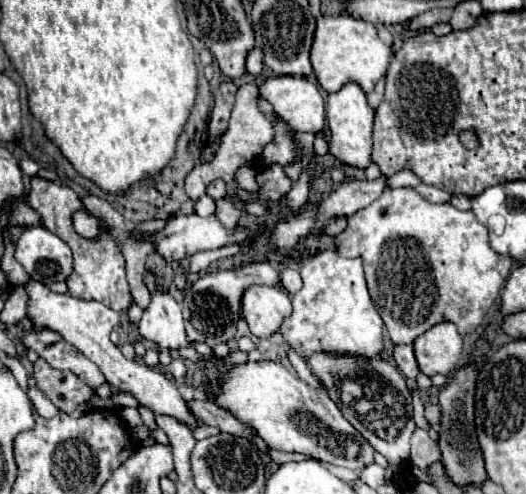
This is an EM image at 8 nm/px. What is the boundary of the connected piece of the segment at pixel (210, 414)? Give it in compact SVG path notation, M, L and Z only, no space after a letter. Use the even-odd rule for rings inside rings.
M191 401L189 409L201 423L217 427L217 429L221 429L225 433L231 433L231 435L239 435L239 437L251 439L251 443L255 443L263 453L269 451L267 443L259 435L253 435L249 427L245 427L241 421L237 421L231 413L219 409L215 403L211 403L211 401Z

